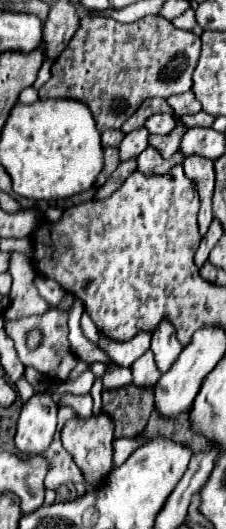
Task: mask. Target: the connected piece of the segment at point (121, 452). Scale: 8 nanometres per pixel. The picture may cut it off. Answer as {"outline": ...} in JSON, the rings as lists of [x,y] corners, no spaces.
{"outline":[[[138,438],[138,442],[132,442],[132,440],[114,440],[114,464],[120,466],[128,460],[128,456],[142,444],[146,444],[148,440],[142,440]]]}

